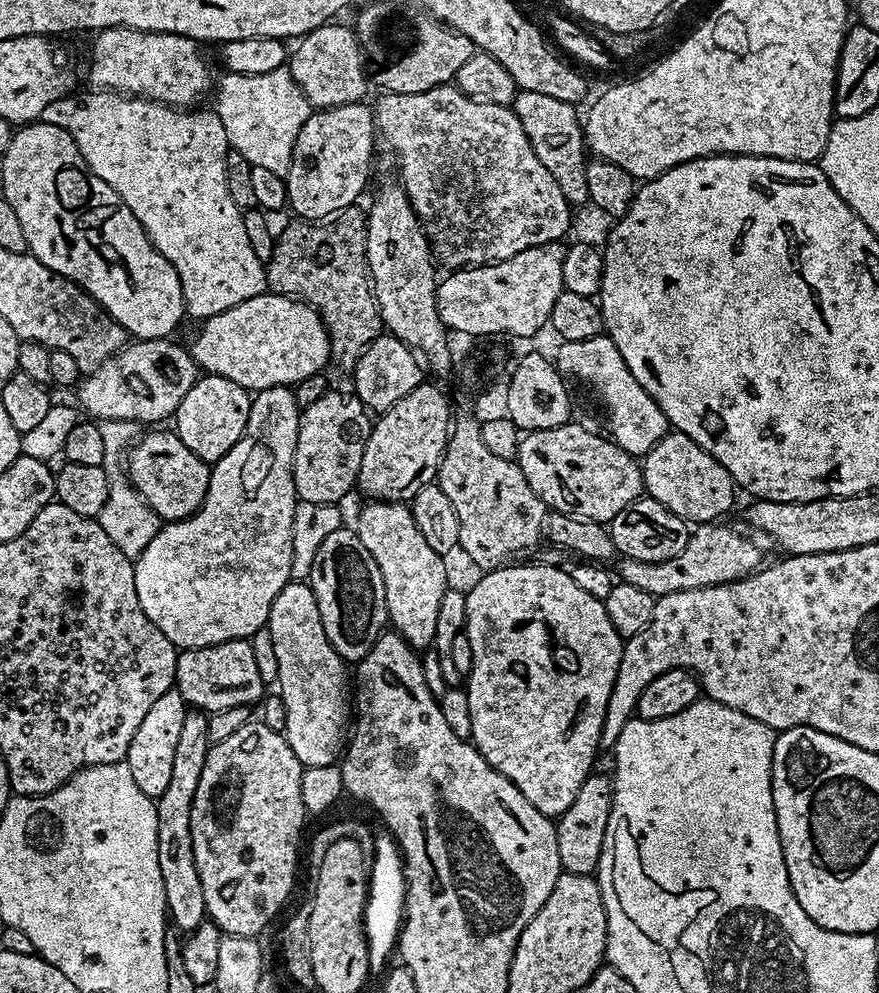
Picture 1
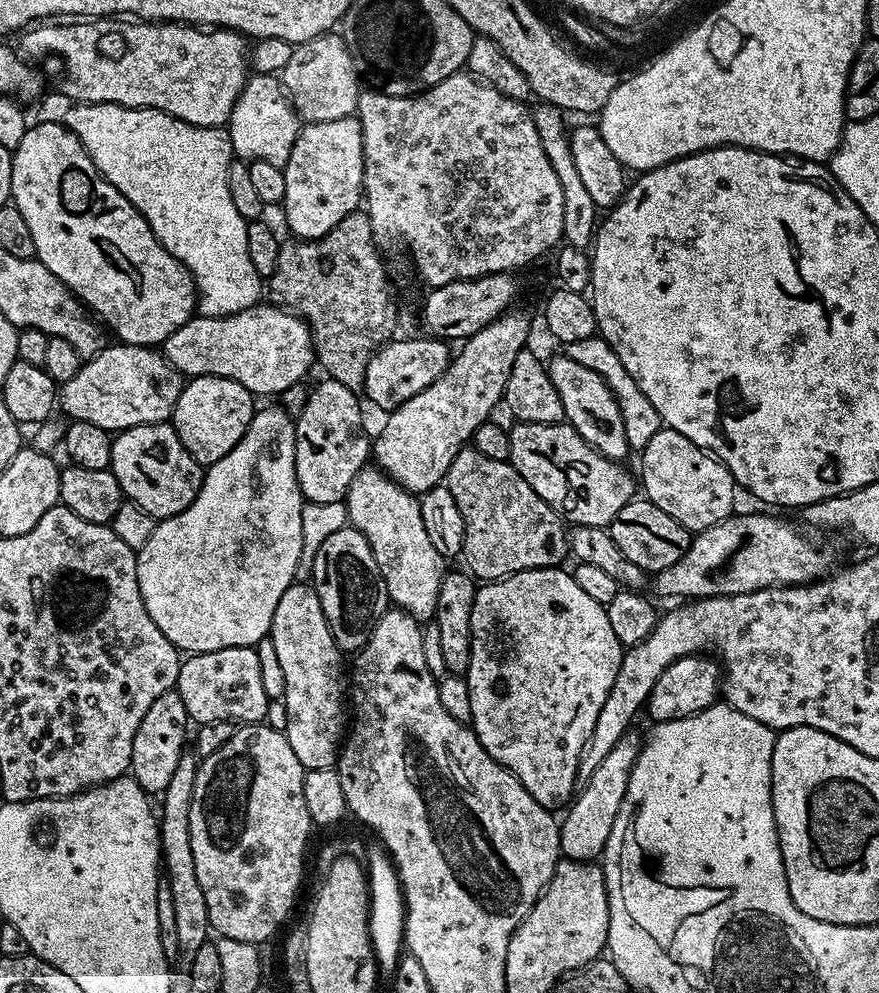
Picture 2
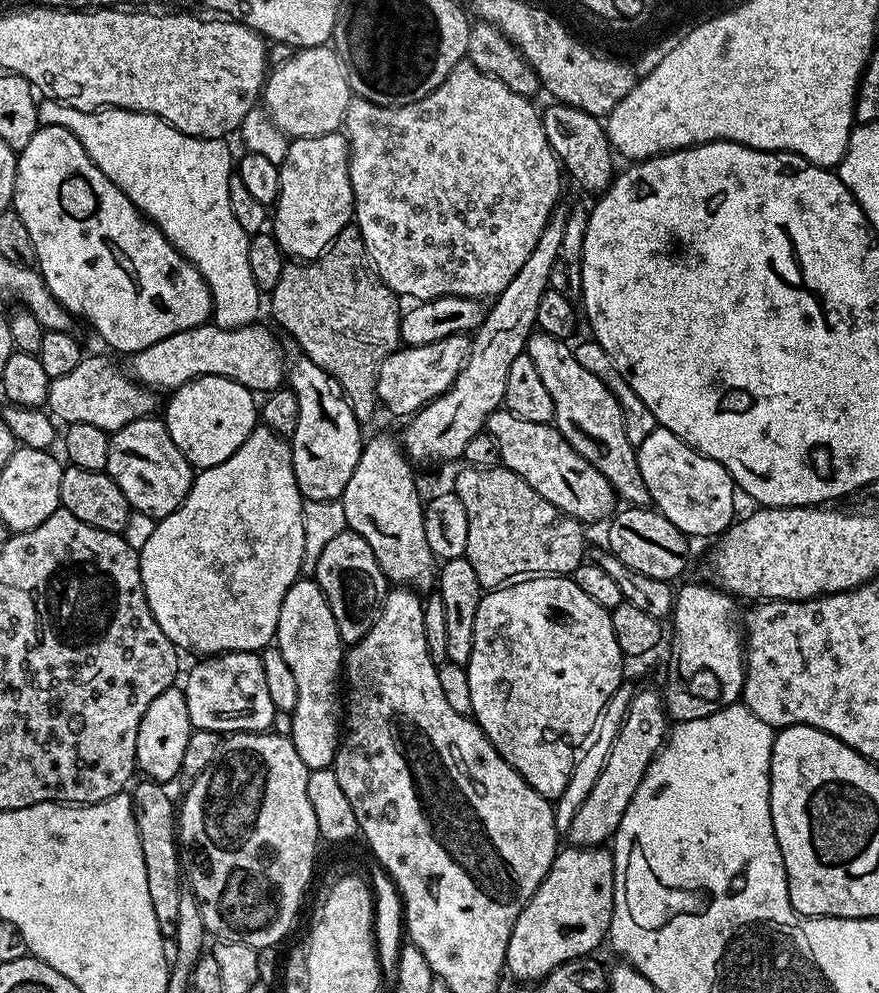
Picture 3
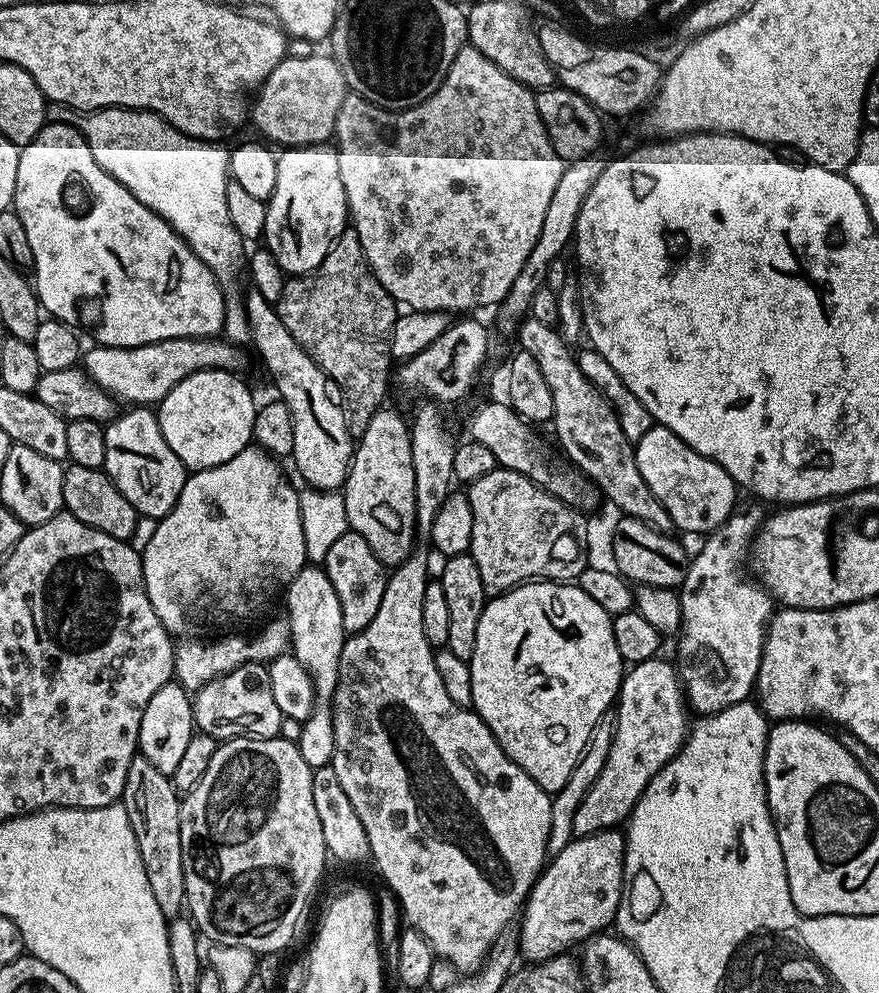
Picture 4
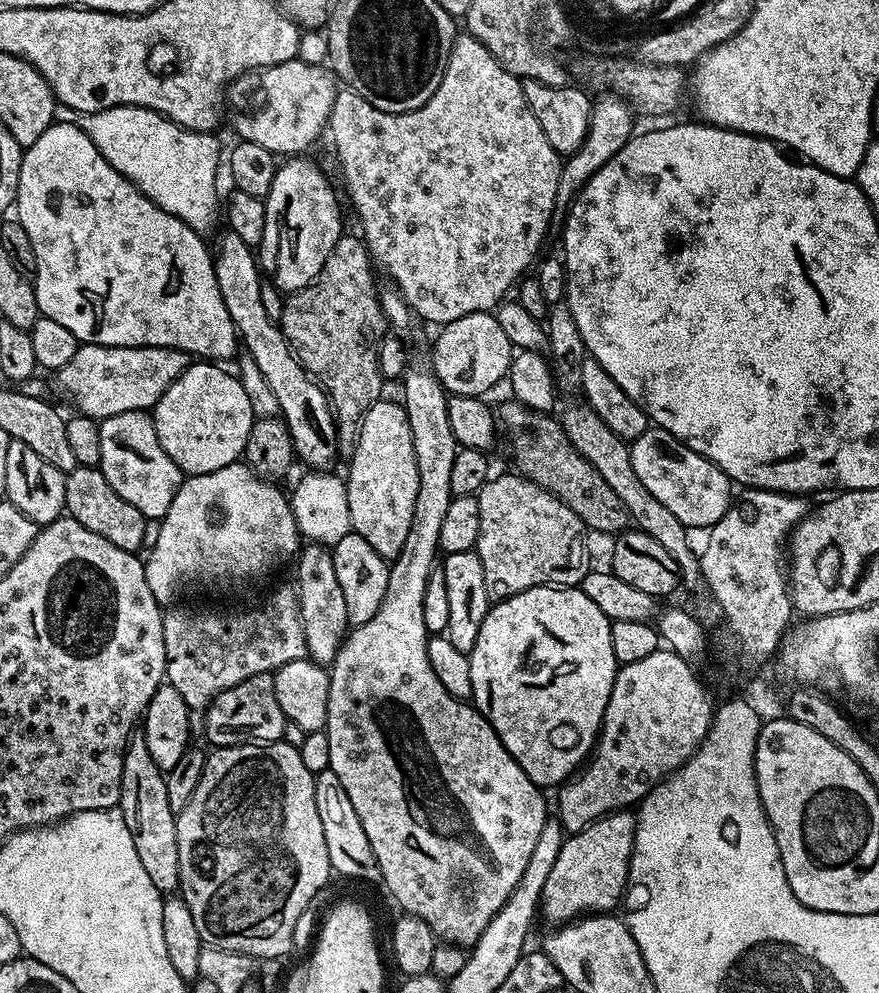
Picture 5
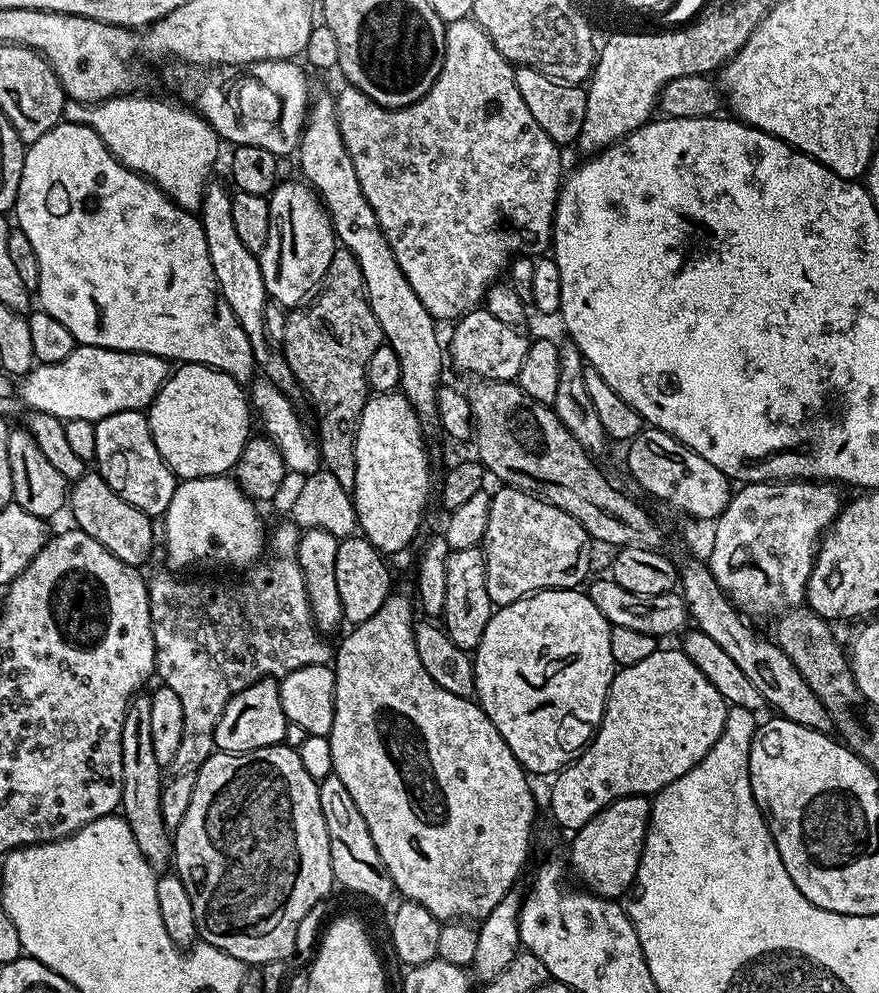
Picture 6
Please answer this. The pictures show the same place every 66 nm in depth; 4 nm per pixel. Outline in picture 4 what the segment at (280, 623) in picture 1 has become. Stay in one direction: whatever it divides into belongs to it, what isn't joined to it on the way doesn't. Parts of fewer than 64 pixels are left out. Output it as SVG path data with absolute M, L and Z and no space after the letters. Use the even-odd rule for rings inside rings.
M306 566L288 583L288 613L286 619L290 630L291 655L298 658L304 669L310 674L312 685L316 691L316 705L312 713L301 726L301 738L298 743L302 758L314 770L327 768L332 763L334 754L334 726L332 725L332 695L338 683L338 666L346 633L342 626L342 606L338 606L338 598L334 594L334 586L330 586L330 578L323 567Z

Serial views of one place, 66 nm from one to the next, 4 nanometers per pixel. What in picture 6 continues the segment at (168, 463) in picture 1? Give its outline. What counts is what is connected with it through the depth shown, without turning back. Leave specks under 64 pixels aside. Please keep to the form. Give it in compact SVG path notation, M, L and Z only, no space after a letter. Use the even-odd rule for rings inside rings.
M143 411L114 413L96 422L95 426L94 442L98 445L94 461L95 471L107 482L110 490L118 494L118 498L126 498L130 506L138 506L138 510L142 510L150 517L163 517L170 506L170 498L174 498L178 478L170 470L170 466L166 466L162 454L158 454L158 446L154 446L147 415Z

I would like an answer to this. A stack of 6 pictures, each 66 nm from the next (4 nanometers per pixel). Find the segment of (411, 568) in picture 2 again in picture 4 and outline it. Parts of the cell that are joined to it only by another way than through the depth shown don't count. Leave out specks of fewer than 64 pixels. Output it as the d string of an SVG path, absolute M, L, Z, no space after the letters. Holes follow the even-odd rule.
M385 406L375 412L370 426L366 426L366 434L358 438L348 481L342 489L349 529L366 538L370 550L385 566L398 565L411 556L412 540L417 539L410 424L390 408Z

